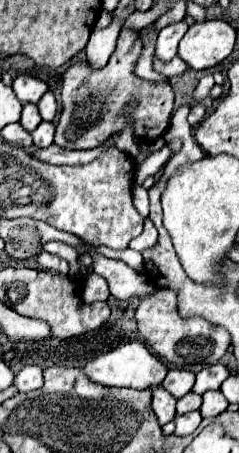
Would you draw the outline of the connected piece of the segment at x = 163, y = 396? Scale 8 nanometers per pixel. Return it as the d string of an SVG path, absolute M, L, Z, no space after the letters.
M161 386L153 388L153 410L155 410L161 426L175 418L175 402L177 400L167 390L163 390Z

